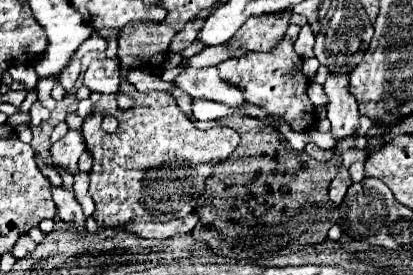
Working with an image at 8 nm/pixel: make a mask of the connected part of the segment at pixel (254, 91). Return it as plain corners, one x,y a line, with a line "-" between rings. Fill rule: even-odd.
290,25
290,31
284,35
284,41
270,53
248,53
240,59
228,59
218,65
218,71
220,77
224,77
224,81
232,81
240,85
240,89
244,89
246,101
264,107
272,115
282,117
284,121
290,123
294,131
304,131
316,121
316,115
314,115
314,105
306,95
308,79
300,71
302,59
294,51
294,41
298,31
300,31
298,25

